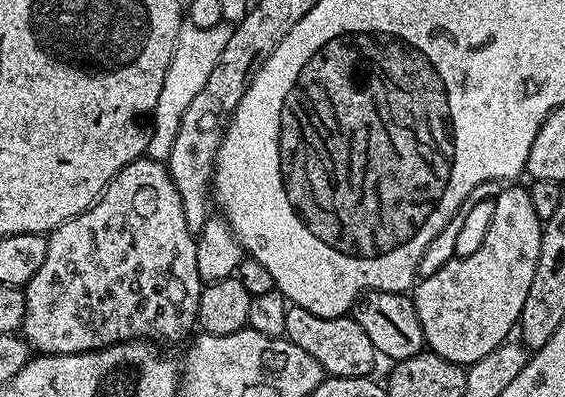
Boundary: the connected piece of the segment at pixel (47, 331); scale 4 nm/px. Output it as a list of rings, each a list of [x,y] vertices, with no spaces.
[[[141,157],[135,159],[130,165],[126,165],[109,181],[108,188],[91,207],[85,209],[78,217],[54,228],[47,236],[47,240],[46,261],[42,261],[38,273],[34,273],[34,277],[30,277],[30,281],[22,288],[26,301],[22,338],[33,352],[41,355],[73,355],[87,351],[100,351],[104,347],[115,343],[125,343],[131,339],[147,339],[165,345],[164,343],[176,343],[179,339],[187,340],[193,334],[198,323],[198,301],[202,290],[198,277],[196,235],[186,225],[182,197],[178,197],[178,189],[170,177],[167,166],[161,160]]]

